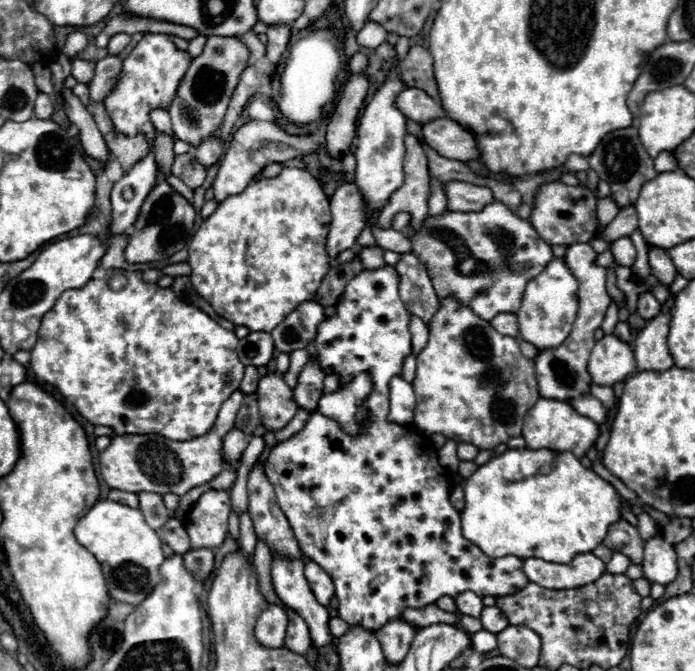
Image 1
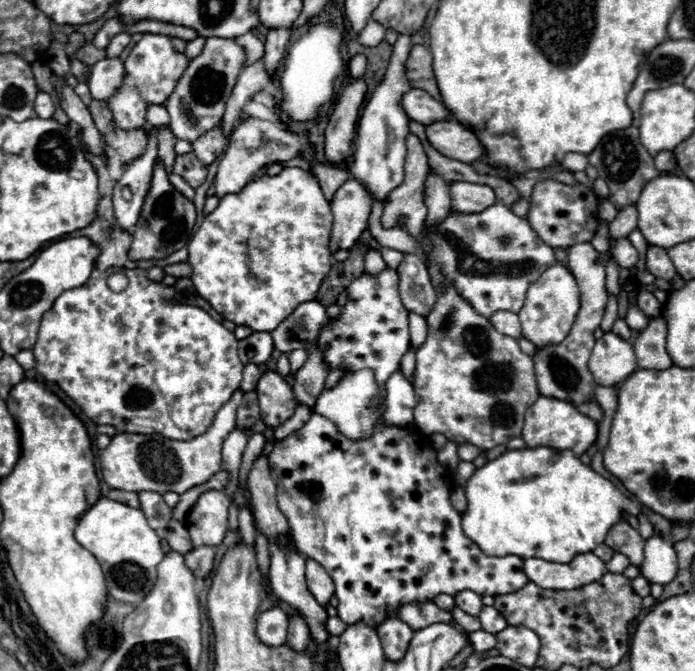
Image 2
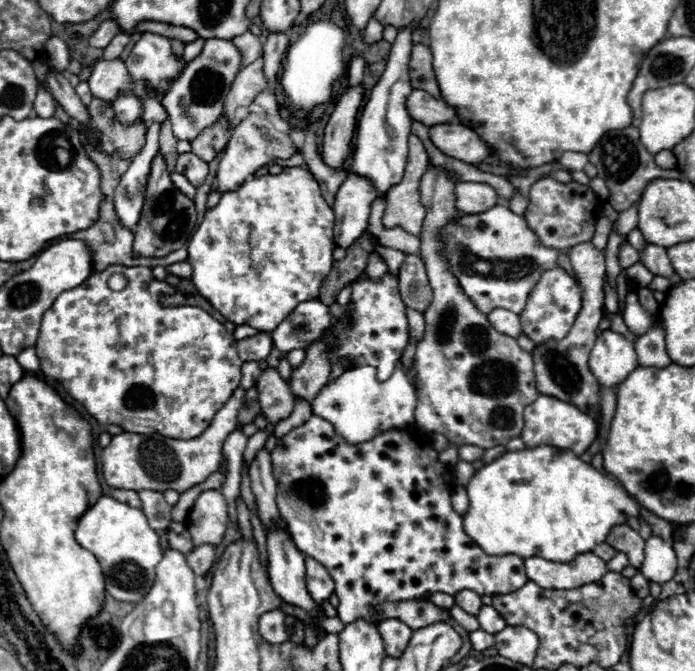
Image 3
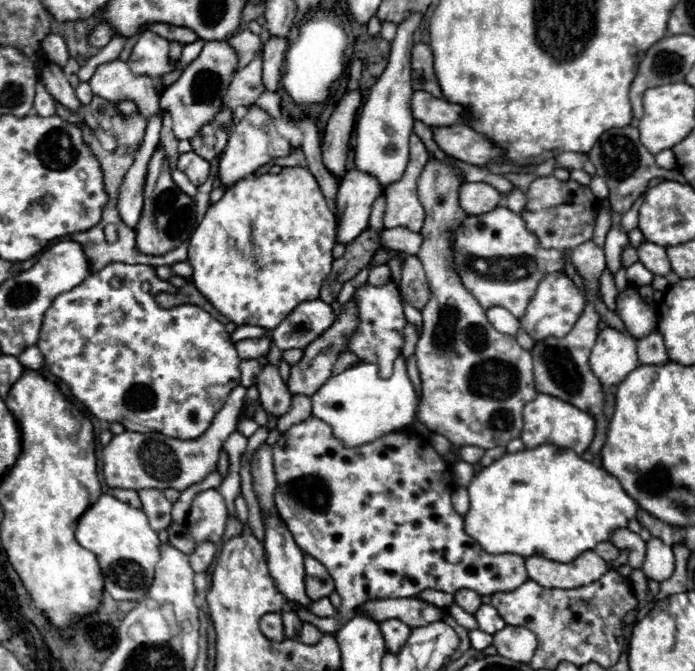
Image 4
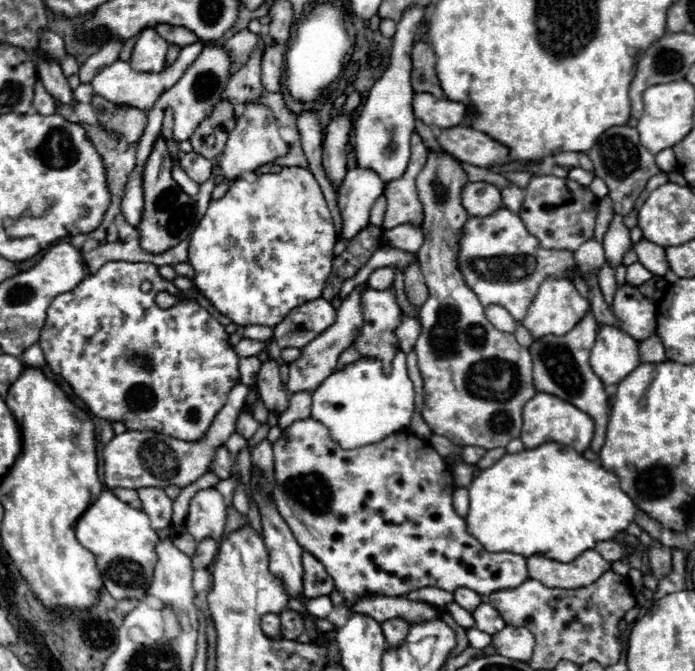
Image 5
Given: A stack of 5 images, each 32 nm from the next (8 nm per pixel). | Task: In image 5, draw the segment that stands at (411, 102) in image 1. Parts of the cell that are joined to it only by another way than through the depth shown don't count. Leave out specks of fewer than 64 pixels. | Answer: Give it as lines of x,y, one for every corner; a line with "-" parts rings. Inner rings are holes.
422,92
422,94
414,96
414,114
424,124
446,130
446,128
464,124
466,116
468,116
468,108
460,102
452,102
448,98
438,100
432,94

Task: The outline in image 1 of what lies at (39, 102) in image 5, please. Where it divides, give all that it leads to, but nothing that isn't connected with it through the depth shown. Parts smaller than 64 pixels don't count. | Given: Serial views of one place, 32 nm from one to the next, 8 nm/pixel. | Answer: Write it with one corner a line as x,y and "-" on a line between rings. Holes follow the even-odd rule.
40,92
38,98
36,98
36,104
34,104
34,112
36,112
36,118
50,118
52,112
54,112
52,96

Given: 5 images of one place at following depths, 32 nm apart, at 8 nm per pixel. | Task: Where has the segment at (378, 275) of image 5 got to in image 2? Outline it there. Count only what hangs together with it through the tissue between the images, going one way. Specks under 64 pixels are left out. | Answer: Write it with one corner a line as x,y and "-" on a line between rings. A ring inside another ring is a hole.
368,250
366,252
366,272
370,276
376,276
376,272
382,272
386,266
384,266
384,260
380,256
380,252
376,250

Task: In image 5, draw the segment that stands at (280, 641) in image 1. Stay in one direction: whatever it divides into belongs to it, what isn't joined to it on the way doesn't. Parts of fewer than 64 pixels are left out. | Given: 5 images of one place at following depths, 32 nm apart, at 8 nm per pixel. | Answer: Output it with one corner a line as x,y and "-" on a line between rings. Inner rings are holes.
266,614
262,616
260,620
260,626
262,626
262,632
270,638
280,638
280,616
276,614

